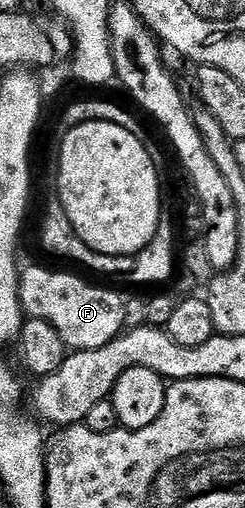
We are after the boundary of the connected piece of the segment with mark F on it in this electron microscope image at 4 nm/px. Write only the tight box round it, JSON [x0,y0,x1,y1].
[20,265,125,350]

